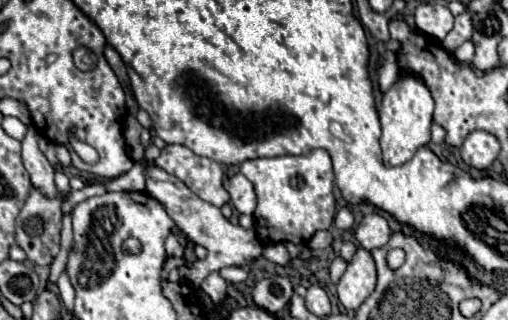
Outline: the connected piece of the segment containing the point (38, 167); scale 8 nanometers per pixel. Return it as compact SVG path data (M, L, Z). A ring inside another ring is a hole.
M34 124L28 126L28 132L22 140L22 162L36 188L40 188L46 196L58 194L54 186L54 168L38 148L38 132Z

